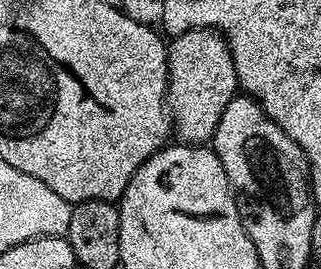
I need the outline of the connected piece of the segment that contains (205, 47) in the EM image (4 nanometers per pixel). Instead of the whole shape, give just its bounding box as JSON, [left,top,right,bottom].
[167,31,240,145]

